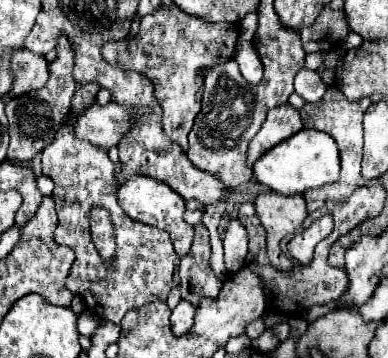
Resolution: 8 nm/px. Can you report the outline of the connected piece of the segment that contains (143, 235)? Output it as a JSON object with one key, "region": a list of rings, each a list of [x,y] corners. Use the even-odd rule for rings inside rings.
{"region":[[[65,123],[63,129],[57,131],[57,137],[41,153],[41,171],[55,183],[51,195],[59,215],[55,241],[57,245],[67,245],[75,251],[75,263],[71,265],[65,285],[73,295],[79,295],[85,301],[85,309],[101,321],[109,319],[119,323],[129,309],[143,307],[151,301],[165,301],[167,293],[180,284],[177,270],[179,257],[173,251],[167,233],[157,227],[131,221],[119,207],[115,165],[107,157],[107,151],[89,145],[89,141],[77,139],[73,135],[73,125],[69,127],[69,123]],[[93,205],[111,211],[111,219],[117,231],[117,255],[113,267],[103,263],[91,241],[89,209]]]}

